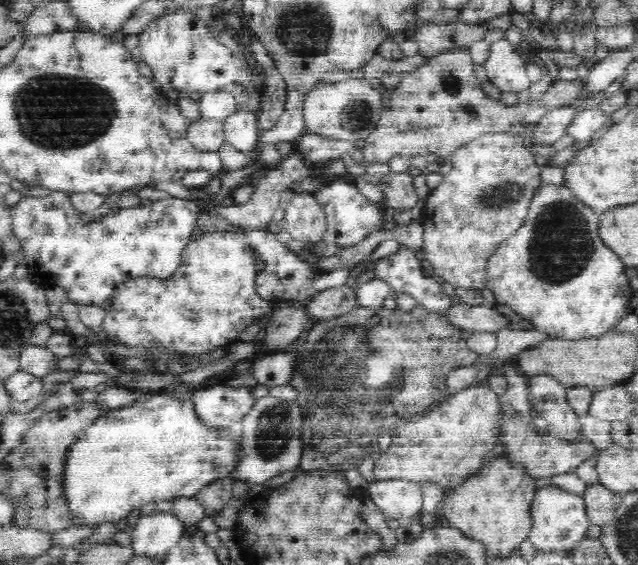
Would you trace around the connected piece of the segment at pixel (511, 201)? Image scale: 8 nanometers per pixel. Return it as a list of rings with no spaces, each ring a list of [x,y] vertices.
[[[485,133],[455,149],[443,181],[426,199],[420,223],[425,258],[445,282],[485,288],[489,258],[522,226],[534,194],[544,186],[541,169],[522,135]]]

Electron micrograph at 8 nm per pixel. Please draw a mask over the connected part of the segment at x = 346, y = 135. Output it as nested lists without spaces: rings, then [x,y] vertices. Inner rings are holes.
[[[352,77],[346,82],[336,84],[320,83],[308,92],[306,98],[305,132],[351,143],[366,140],[380,124],[384,109],[382,100],[378,90],[372,88],[366,79],[358,80]]]

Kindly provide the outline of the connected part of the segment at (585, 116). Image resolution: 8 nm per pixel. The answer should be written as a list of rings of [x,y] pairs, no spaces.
[[[599,107],[578,111],[568,126],[568,133],[577,140],[589,140],[597,131],[608,130],[614,124],[612,113]]]

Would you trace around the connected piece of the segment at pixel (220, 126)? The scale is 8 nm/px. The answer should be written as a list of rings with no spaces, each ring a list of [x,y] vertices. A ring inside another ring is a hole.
[[[200,118],[188,130],[188,140],[199,151],[217,151],[226,140],[226,122],[220,119]]]

